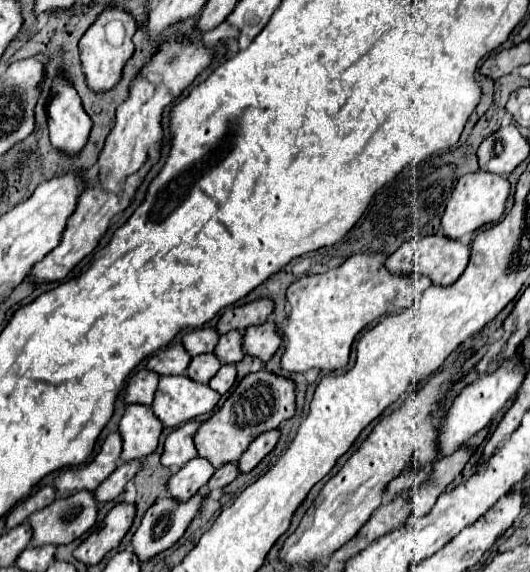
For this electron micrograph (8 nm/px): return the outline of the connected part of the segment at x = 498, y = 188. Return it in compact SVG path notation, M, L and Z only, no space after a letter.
M484 170L464 174L456 182L456 186L452 190L452 196L450 196L448 204L446 204L446 210L442 214L442 220L440 220L442 234L446 238L450 238L450 240L458 240L464 234L476 232L484 224L498 222L502 218L502 214L504 214L508 196L510 196L510 182L508 182L506 176L490 174L490 172L484 172Z

